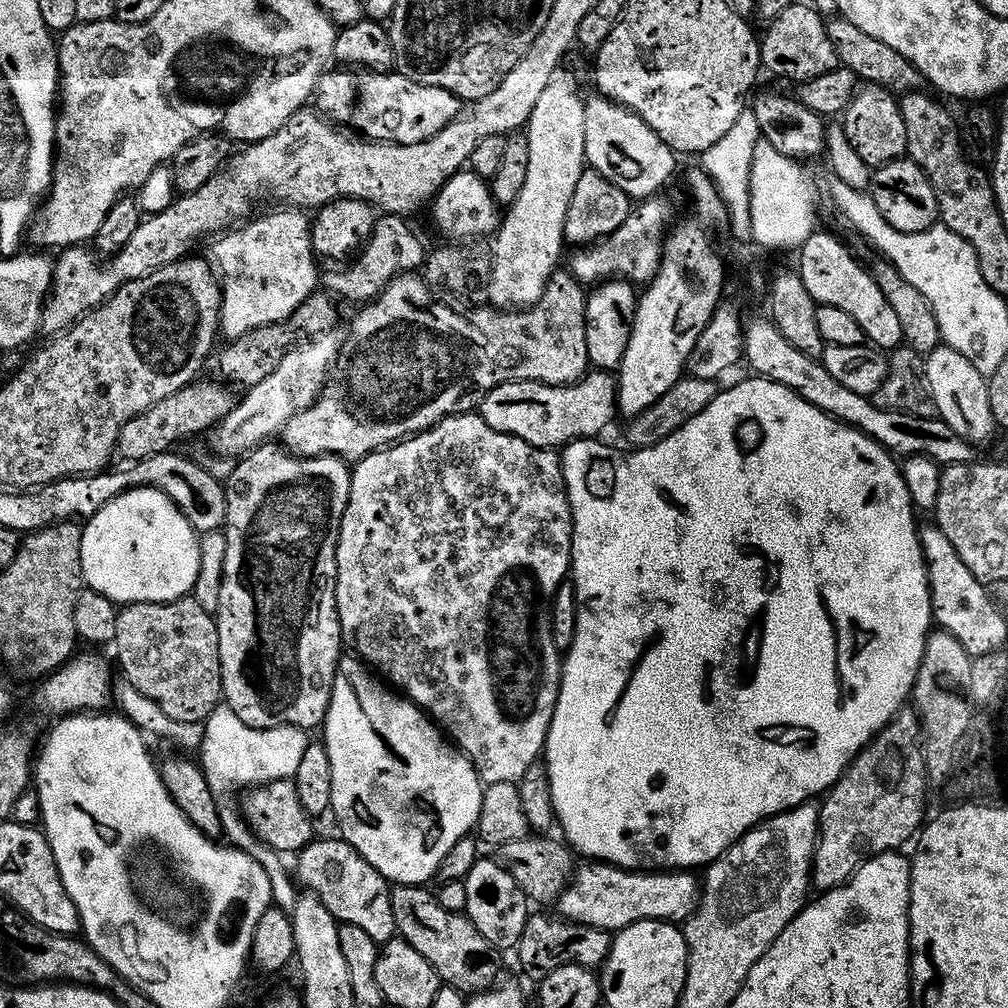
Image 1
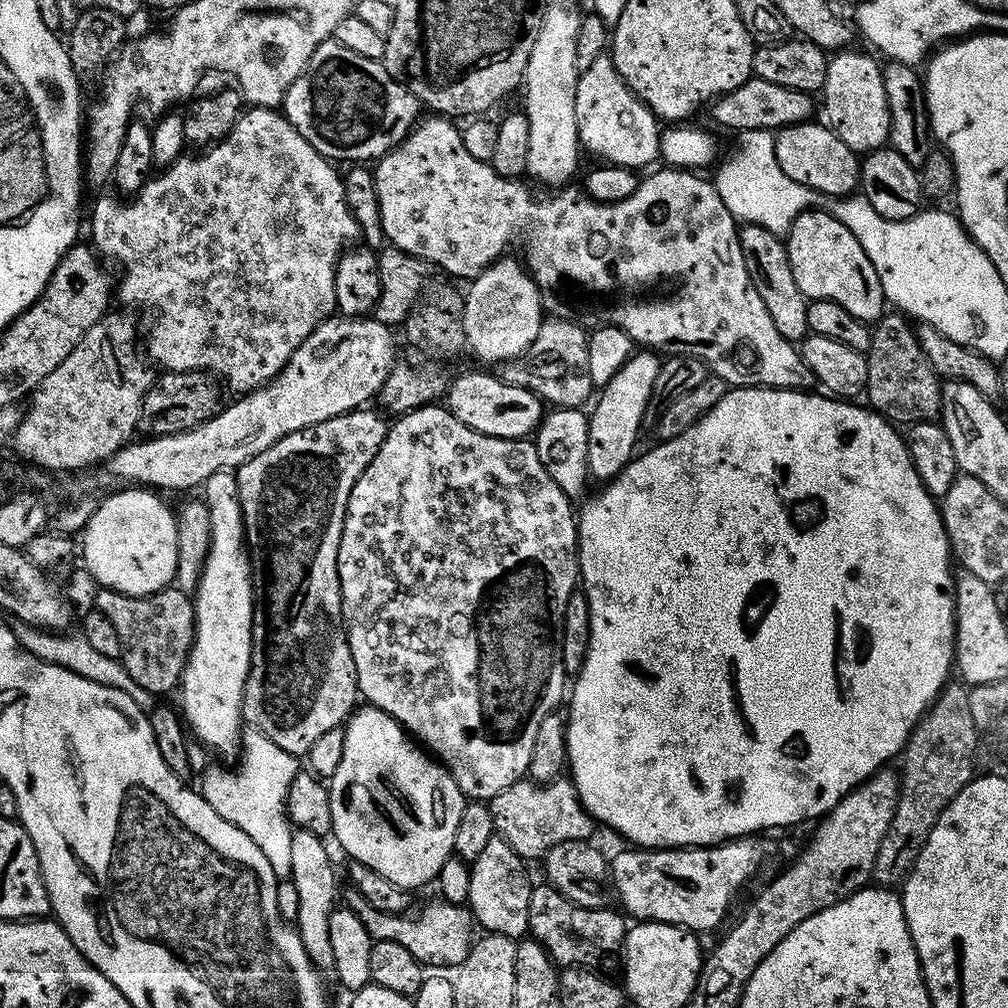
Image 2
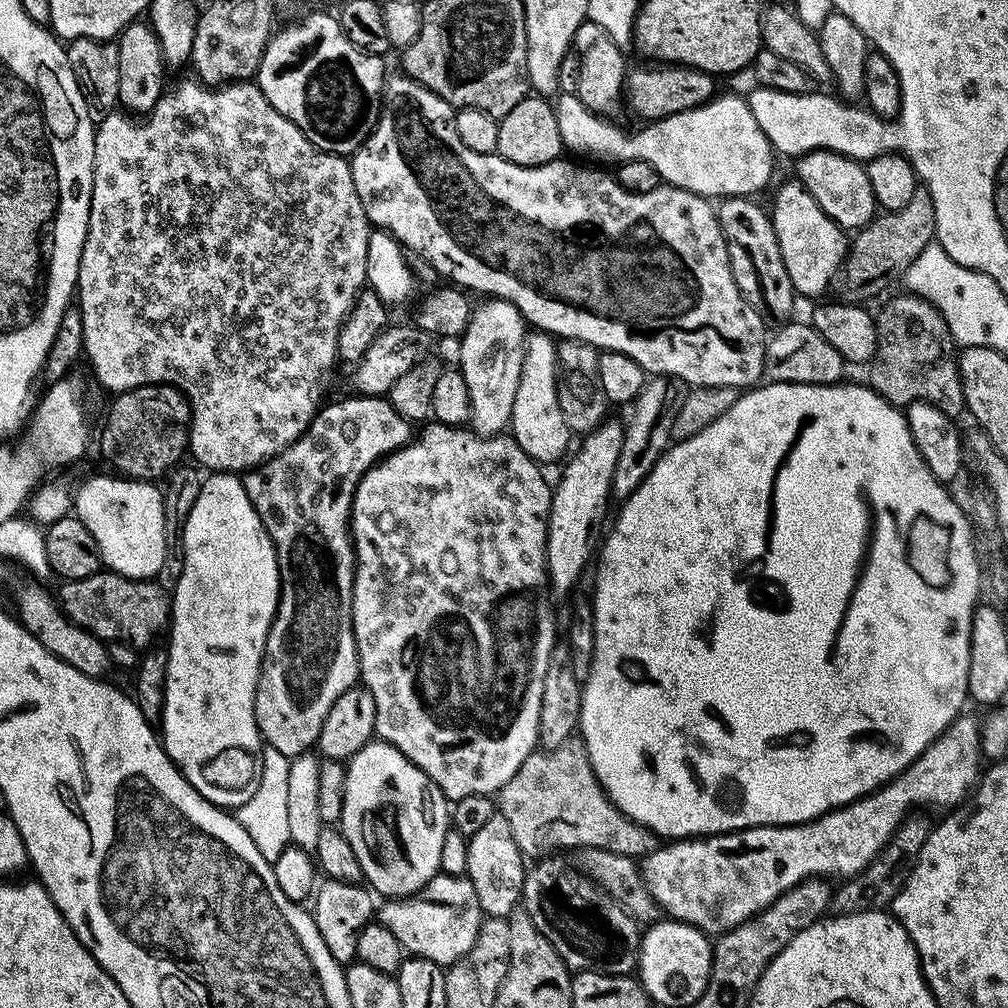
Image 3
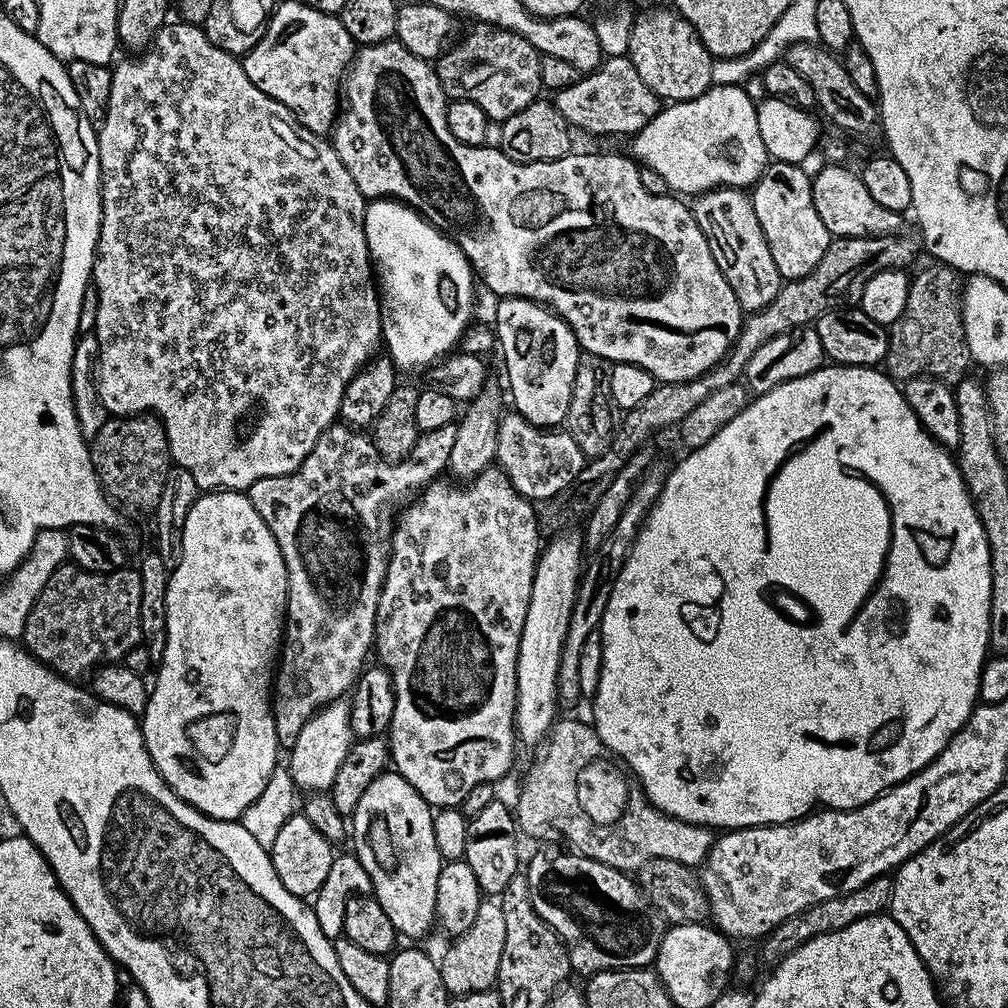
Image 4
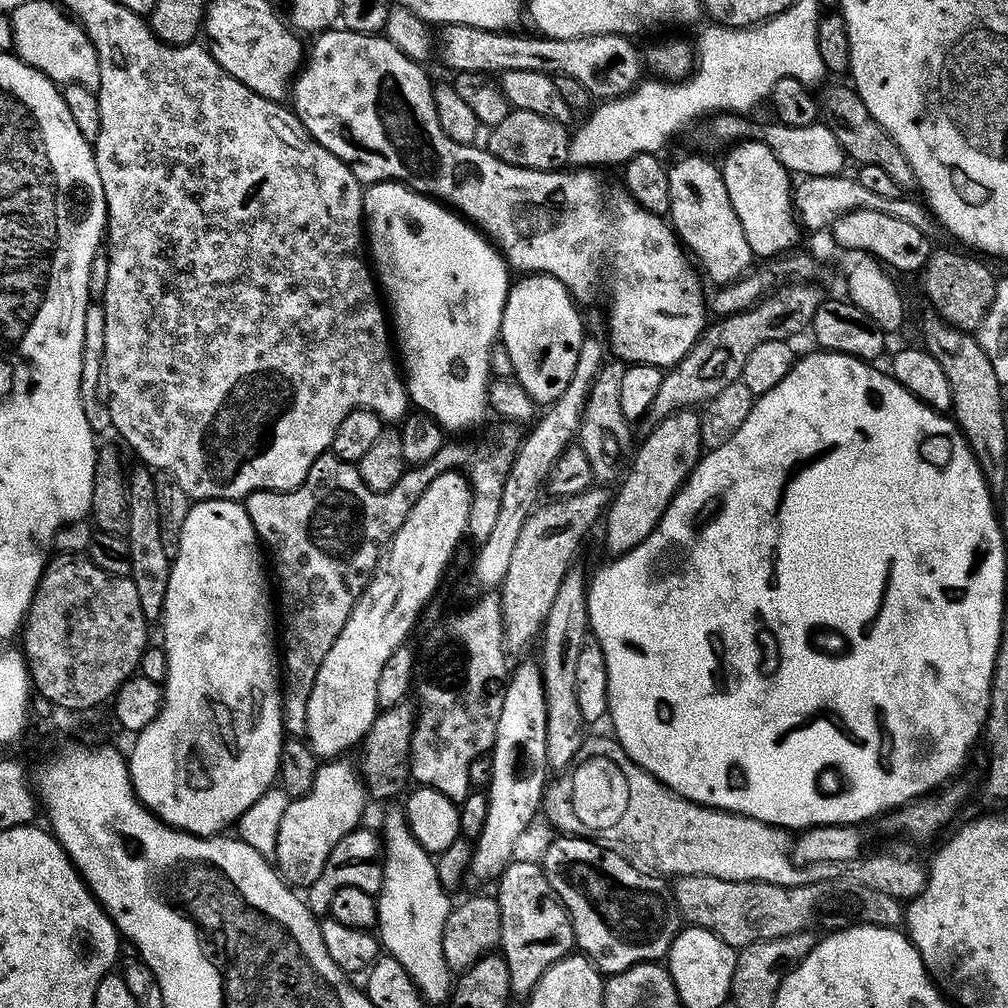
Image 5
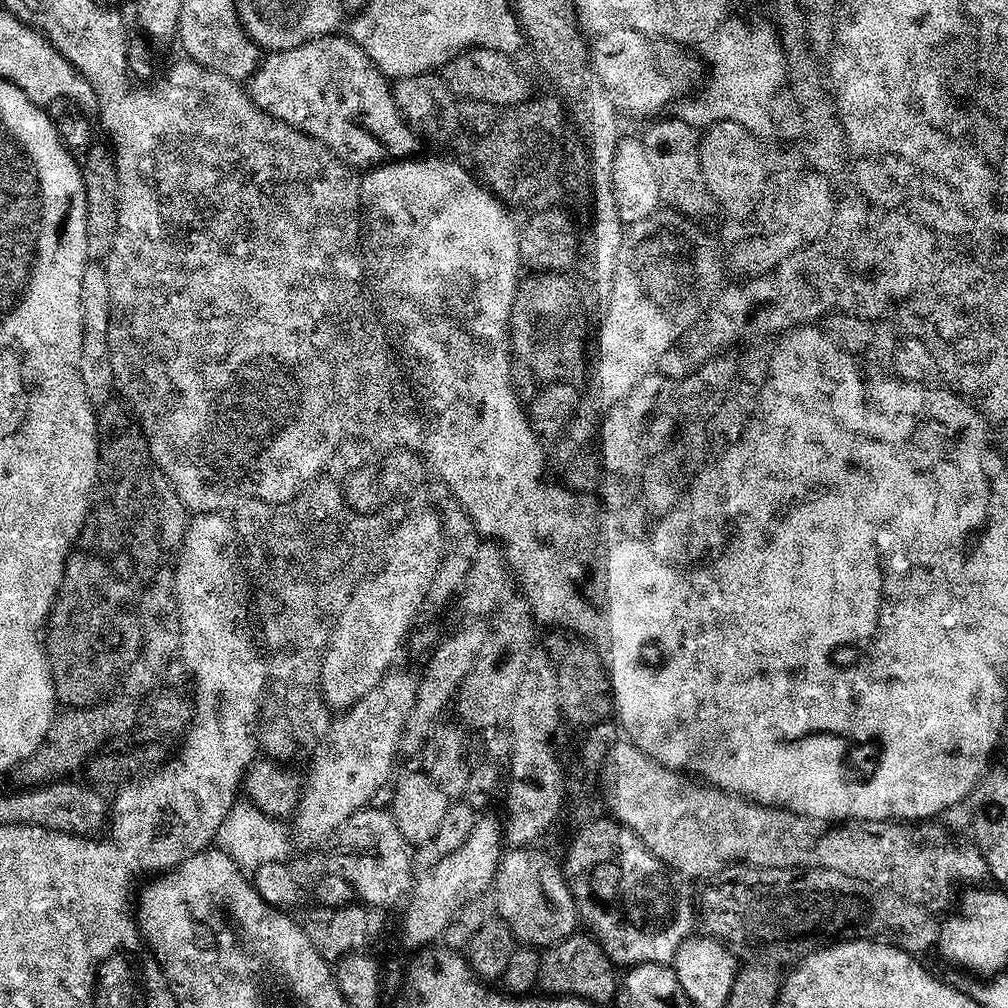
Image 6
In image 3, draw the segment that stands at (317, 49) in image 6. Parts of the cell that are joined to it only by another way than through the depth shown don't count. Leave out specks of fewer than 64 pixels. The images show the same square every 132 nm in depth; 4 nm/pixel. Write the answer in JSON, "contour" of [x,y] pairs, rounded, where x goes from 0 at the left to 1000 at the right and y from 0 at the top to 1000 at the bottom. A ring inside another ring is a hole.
{"contour":[[[400,73],[386,74],[382,78],[381,92],[377,95],[377,115],[373,118],[373,124],[363,141],[359,141],[357,148],[347,156],[351,188],[355,188],[359,208],[363,208],[363,216],[370,227],[386,230],[398,247],[406,251],[409,249],[423,261],[429,262],[435,273],[444,277],[441,279],[465,291],[481,290],[481,295],[505,298],[529,326],[541,331],[561,337],[575,337],[592,347],[616,349],[629,355],[629,359],[633,359],[633,363],[637,363],[640,370],[668,373],[684,383],[724,383],[731,387],[742,387],[755,380],[758,373],[760,322],[756,314],[744,304],[744,300],[736,296],[728,280],[722,245],[714,227],[714,215],[703,195],[666,185],[656,185],[641,192],[623,190],[611,180],[606,170],[596,169],[591,165],[580,165],[575,161],[566,163],[563,157],[548,159],[538,165],[519,167],[491,153],[474,153],[463,145],[458,145],[454,129],[450,129],[451,116],[452,111],[448,104],[435,97],[435,93],[431,93],[414,79]]]}

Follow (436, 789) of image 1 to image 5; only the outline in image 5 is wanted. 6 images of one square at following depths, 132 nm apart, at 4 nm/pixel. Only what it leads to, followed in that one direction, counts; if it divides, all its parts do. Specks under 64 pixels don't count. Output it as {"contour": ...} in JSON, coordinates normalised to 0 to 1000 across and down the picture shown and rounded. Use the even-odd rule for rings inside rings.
{"contour":[[[393,804],[381,813],[381,825],[379,824],[379,852],[381,855],[381,874],[375,886],[373,902],[375,903],[375,932],[380,943],[389,948],[403,962],[403,966],[409,968],[409,972],[415,978],[422,993],[443,993],[446,988],[446,961],[442,950],[438,946],[438,923],[440,913],[444,910],[446,896],[445,886],[437,877],[433,866],[433,854],[411,831],[400,805]]]}

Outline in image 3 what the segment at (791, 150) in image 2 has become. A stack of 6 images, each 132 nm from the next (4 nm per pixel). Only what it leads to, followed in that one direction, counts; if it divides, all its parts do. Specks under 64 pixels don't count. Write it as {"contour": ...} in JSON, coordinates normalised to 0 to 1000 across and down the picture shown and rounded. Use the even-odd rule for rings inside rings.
{"contour":[[[813,147],[811,151],[801,151],[789,160],[789,178],[798,184],[800,188],[815,204],[828,222],[838,228],[858,226],[871,213],[871,203],[867,196],[867,188],[863,188],[861,168],[854,160],[845,159],[834,151],[822,151],[820,147]]]}

